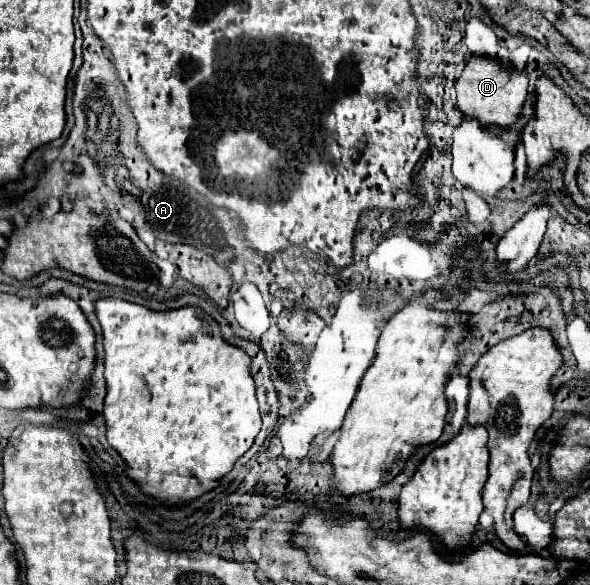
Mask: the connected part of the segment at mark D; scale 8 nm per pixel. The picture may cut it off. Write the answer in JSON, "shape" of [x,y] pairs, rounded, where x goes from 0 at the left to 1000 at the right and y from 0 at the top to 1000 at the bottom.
{"shape":[[[797,97],[780,135],[773,138],[773,179],[786,200],[814,207],[817,217],[844,214],[851,221],[868,217],[885,197],[885,179],[892,173],[895,132],[888,121],[871,121],[851,115],[844,104],[827,97]]]}

